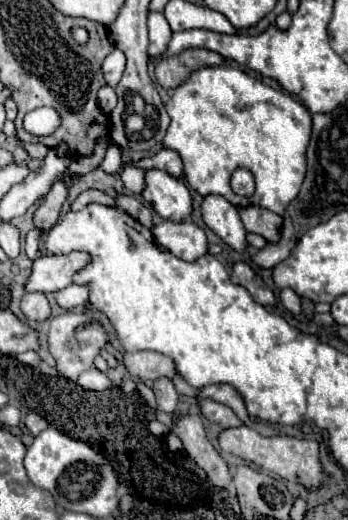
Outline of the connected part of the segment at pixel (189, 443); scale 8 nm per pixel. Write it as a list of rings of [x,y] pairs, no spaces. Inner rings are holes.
[[[187,414],[183,418],[175,418],[173,432],[181,438],[183,448],[189,454],[189,458],[201,470],[205,470],[209,482],[215,488],[221,488],[221,490],[229,488],[229,484],[231,484],[229,466],[225,464],[225,460],[219,456],[219,452],[213,448],[213,444],[205,436],[201,418],[199,416],[191,416],[191,414]]]

